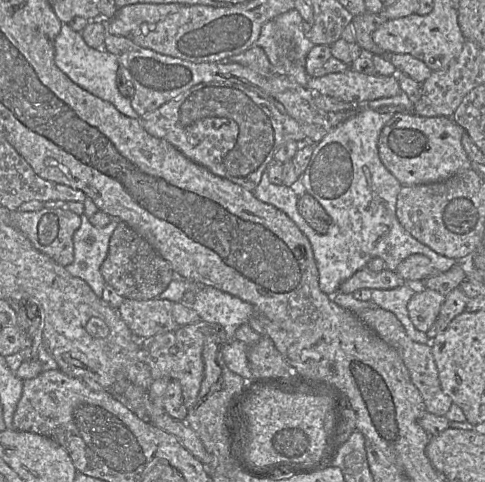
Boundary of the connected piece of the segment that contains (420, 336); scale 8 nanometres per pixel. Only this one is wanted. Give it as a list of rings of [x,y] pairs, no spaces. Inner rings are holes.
[[[404,283],[401,286],[393,288],[393,289],[371,289],[372,290],[371,291],[372,292],[371,293],[371,300],[378,307],[392,312],[399,319],[399,321],[401,322],[401,324],[405,328],[407,335],[413,341],[423,343],[423,344],[430,344],[430,339],[428,338],[426,333],[417,330],[408,315],[407,305],[408,305],[410,298],[416,292],[416,288],[417,288],[416,285],[423,285],[423,284]]]

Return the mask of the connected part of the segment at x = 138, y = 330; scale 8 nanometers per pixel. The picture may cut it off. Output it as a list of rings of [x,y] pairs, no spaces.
[[[160,298],[124,299],[116,310],[133,335],[141,340],[179,327],[172,316],[173,304],[174,302]]]

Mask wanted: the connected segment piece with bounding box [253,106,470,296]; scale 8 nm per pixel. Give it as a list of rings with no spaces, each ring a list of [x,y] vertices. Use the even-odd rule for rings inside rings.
[[[366,106],[358,107],[354,115],[314,144],[311,159],[300,176],[304,191],[313,196],[330,217],[330,226],[325,234],[317,233],[299,213],[299,196],[291,187],[270,182],[267,169],[253,190],[258,200],[283,211],[307,237],[319,273],[320,290],[329,296],[334,295],[343,281],[366,267],[374,257],[383,259],[385,268],[391,271],[395,271],[411,254],[427,256],[435,273],[446,272],[458,262],[469,265],[469,260],[458,261],[436,253],[403,228],[396,215],[402,184],[384,166],[378,151],[380,133],[395,113],[378,112]]]

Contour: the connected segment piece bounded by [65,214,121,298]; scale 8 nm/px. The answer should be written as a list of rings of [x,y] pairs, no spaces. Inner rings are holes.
[[[81,214],[80,217],[81,225],[73,235],[74,260],[65,269],[72,276],[84,280],[101,298],[106,282],[100,267],[107,256],[110,238],[121,219],[112,217],[107,226],[96,227],[86,215]]]

